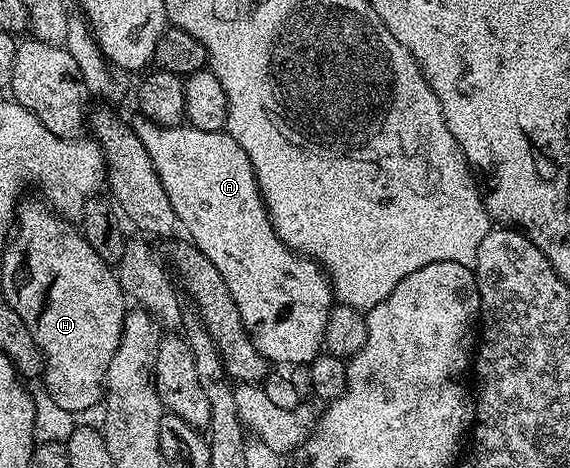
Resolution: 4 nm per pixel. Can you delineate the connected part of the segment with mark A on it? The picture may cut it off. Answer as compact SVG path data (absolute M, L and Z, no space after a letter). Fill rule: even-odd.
M144 117L135 118L132 122L134 135L144 144L160 176L160 184L164 184L164 192L168 192L176 216L180 216L183 231L189 241L198 246L212 264L216 264L216 272L224 276L224 284L228 284L228 292L232 292L232 300L238 305L252 344L256 344L270 364L291 362L298 366L301 362L313 362L323 353L330 308L336 302L330 279L319 263L295 254L274 231L248 152L244 152L230 134L221 130L200 132L200 128L189 124L157 126Z

